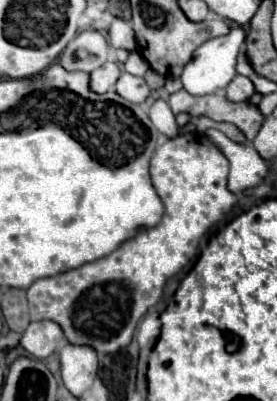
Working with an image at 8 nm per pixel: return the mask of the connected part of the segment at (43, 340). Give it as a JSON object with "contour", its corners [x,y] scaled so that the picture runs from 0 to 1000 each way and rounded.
{"contour":[[[130,800],[101,810],[65,860],[87,865],[116,890],[166,895],[195,880],[217,850],[231,850],[231,820],[202,800]]]}

